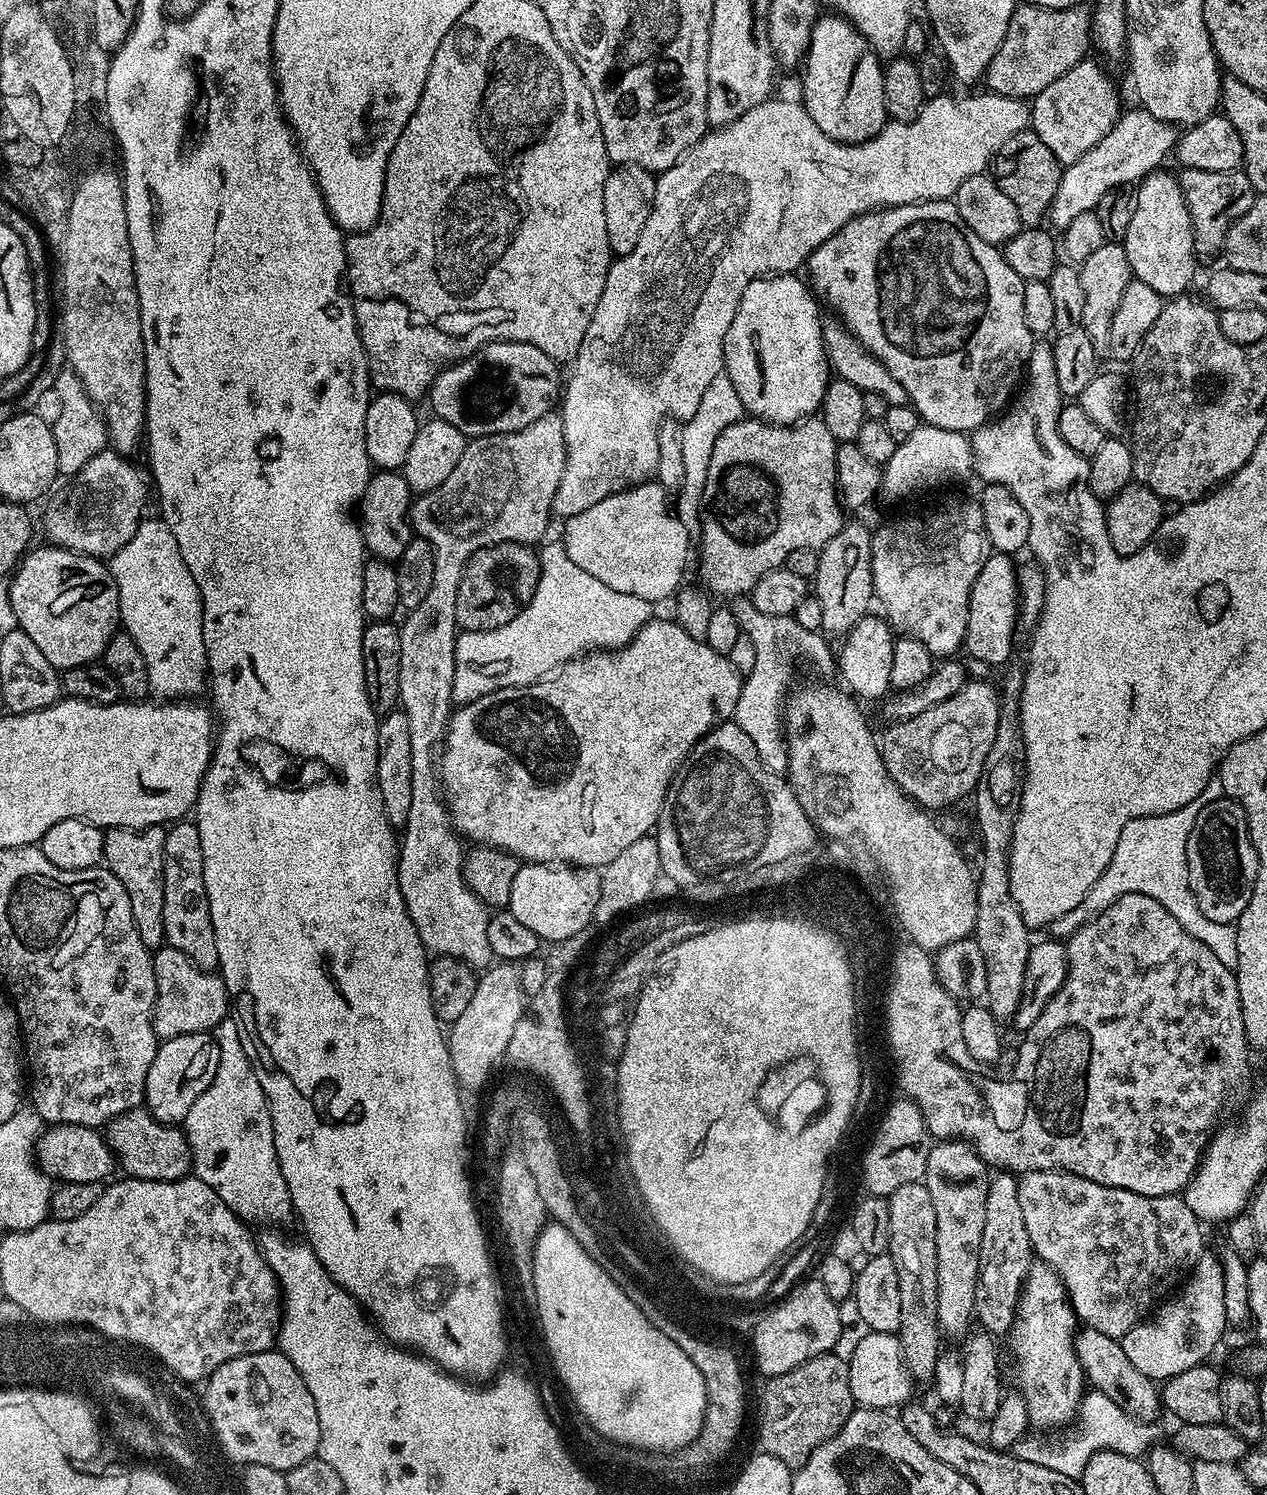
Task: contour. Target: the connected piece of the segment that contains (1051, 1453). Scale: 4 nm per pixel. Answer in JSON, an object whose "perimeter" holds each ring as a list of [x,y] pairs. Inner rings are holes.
{"perimeter":[[[1088,1390],[1080,1402],[1078,1423],[1063,1433],[1064,1442],[1059,1443],[1046,1432],[1028,1432],[1015,1443],[1012,1453],[1019,1459],[1044,1466],[1064,1476],[1079,1478],[1086,1470],[1086,1462],[1090,1462],[1090,1458],[1099,1452],[1117,1452],[1137,1458],[1143,1457],[1148,1449],[1161,1439],[1158,1425],[1156,1422],[1134,1418],[1126,1414],[1126,1410],[1118,1406],[1118,1402],[1106,1398],[1106,1394]]]}

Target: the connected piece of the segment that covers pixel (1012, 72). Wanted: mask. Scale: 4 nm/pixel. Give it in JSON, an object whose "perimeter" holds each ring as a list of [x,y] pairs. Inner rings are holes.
{"perimeter":[[[1035,2],[1013,7],[1006,38],[998,46],[998,54],[984,72],[982,84],[989,93],[1013,96],[1027,101],[1037,96],[1050,82],[1062,78],[1066,70],[1089,55],[1092,44],[1092,12],[1083,6],[1075,8],[1040,8]],[[1089,48],[1089,52],[1088,52]]]}

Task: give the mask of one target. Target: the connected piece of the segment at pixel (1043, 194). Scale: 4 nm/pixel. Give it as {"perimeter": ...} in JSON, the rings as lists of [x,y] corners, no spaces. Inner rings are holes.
{"perimeter":[[[1025,130],[1014,134],[998,151],[990,165],[990,175],[1002,194],[1008,195],[1010,202],[1018,209],[1021,225],[1040,226],[1045,223],[1050,206],[1054,202],[1054,194],[1058,194],[1058,182],[1062,166],[1054,154],[1050,154],[1050,146],[1038,138],[1038,134]]]}

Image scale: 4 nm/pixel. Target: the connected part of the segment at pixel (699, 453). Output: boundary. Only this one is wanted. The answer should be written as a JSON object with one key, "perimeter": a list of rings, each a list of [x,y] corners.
{"perimeter":[[[722,371],[718,378],[710,381],[710,386],[702,394],[702,402],[698,402],[698,410],[690,419],[682,424],[682,459],[686,465],[686,478],[678,490],[674,511],[680,517],[682,526],[686,526],[689,537],[700,535],[700,503],[704,493],[706,474],[710,474],[710,456],[714,454],[714,446],[718,438],[722,438],[722,430],[734,422],[745,419],[746,413],[742,406],[742,398],[738,398],[738,390],[734,390],[734,382],[730,382],[727,372]]]}

